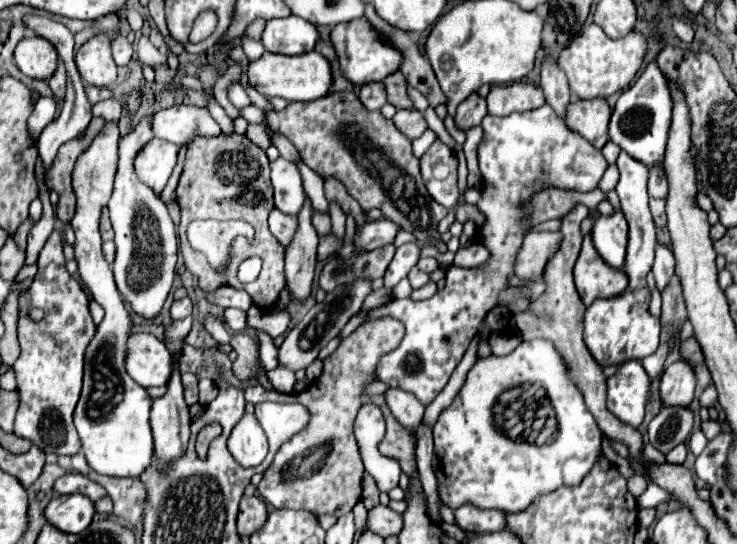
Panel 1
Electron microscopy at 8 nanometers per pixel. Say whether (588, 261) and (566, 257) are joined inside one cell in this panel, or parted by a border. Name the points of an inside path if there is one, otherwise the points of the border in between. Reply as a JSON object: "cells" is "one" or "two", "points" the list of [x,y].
{"cells":"two","points":[[583,238],[583,245],[573,270],[573,276],[576,289],[587,308]]}

